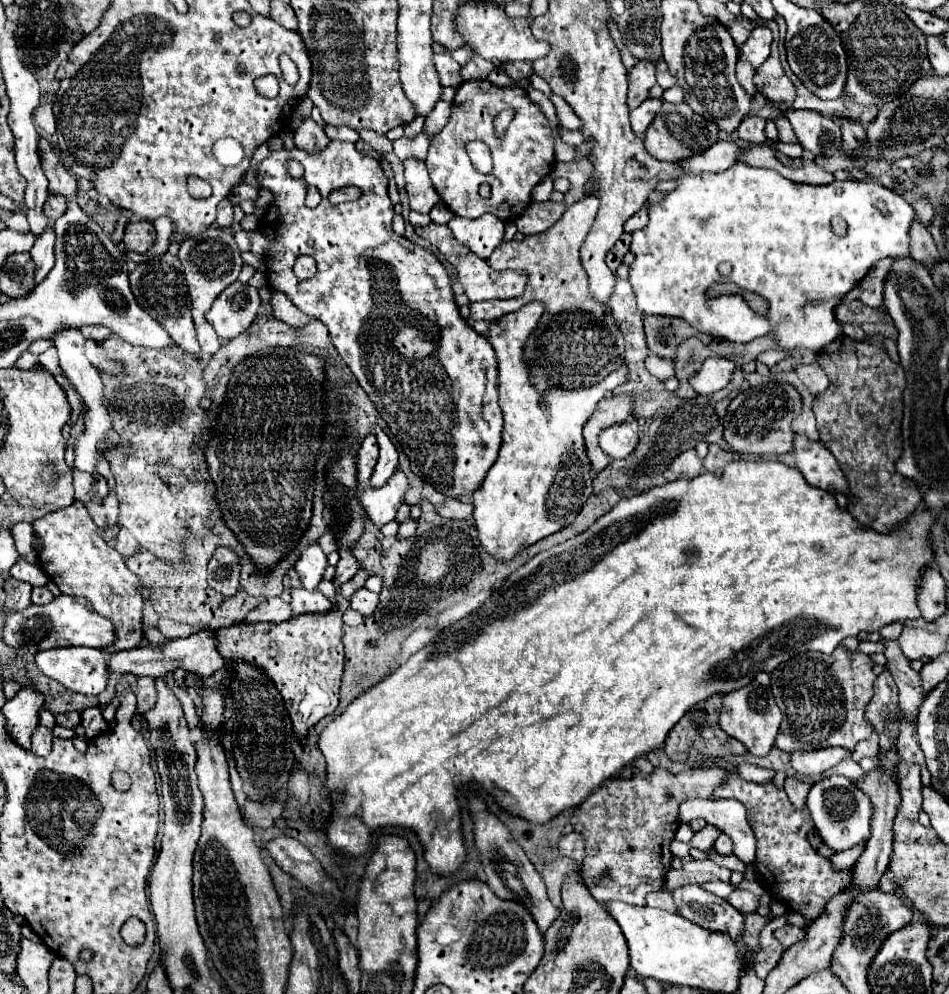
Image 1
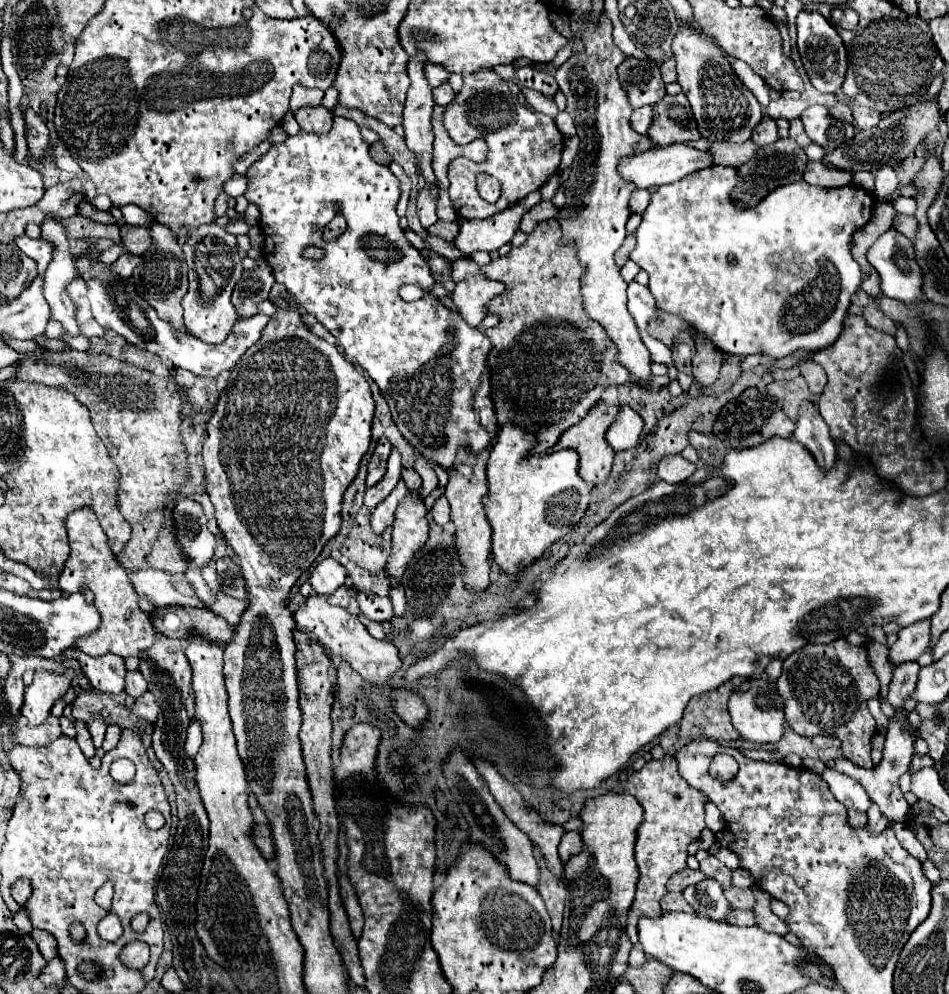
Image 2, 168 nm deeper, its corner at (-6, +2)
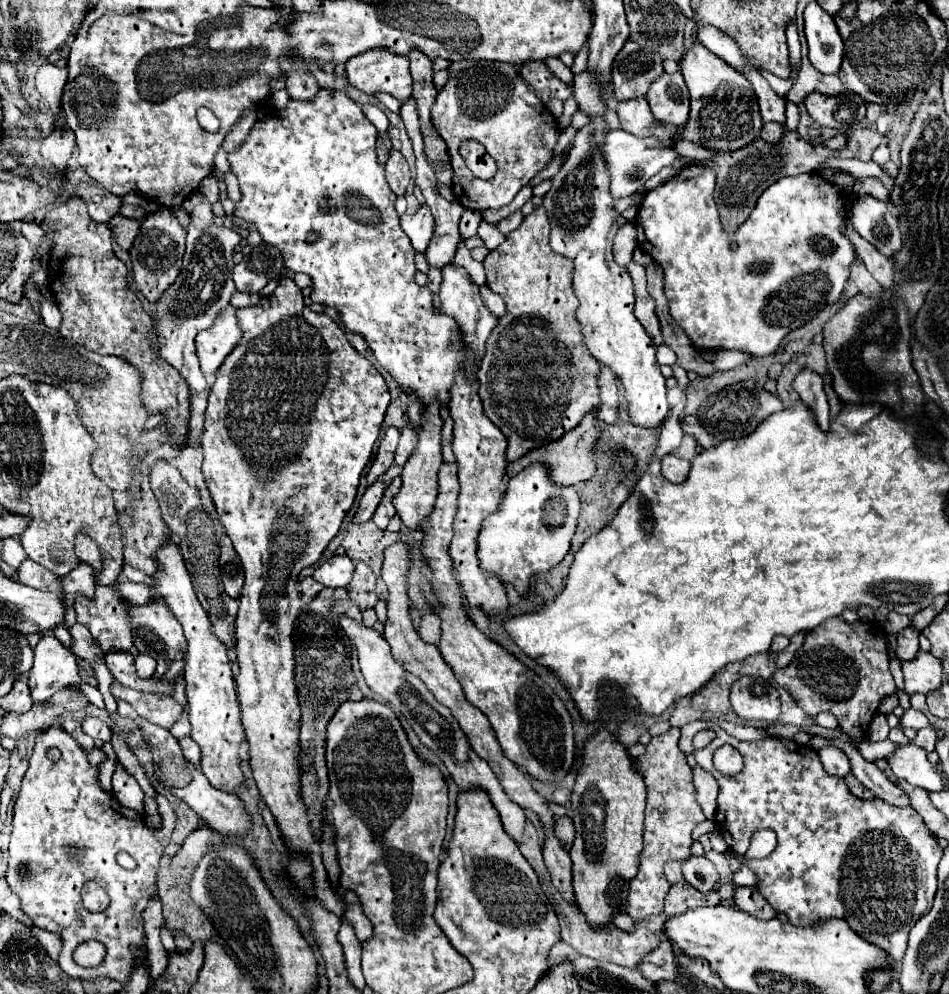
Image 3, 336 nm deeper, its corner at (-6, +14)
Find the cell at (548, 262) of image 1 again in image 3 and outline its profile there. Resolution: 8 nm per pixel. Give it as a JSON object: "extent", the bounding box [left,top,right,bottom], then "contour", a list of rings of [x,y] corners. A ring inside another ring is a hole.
{"extent":[479,206,601,462],"contour":[[[541,206],[525,216],[521,226],[507,234],[505,242],[491,250],[483,262],[487,286],[503,298],[505,314],[499,316],[499,324],[487,340],[483,364],[479,364],[479,396],[487,418],[507,438],[505,454],[509,462],[519,460],[529,450],[559,440],[565,432],[573,430],[587,412],[599,406],[597,376],[601,364],[591,356],[591,352],[587,352],[587,348],[583,348],[583,340],[579,336],[579,322],[575,320],[575,308],[579,302],[571,288],[571,262],[547,246],[547,236],[549,220]]]}

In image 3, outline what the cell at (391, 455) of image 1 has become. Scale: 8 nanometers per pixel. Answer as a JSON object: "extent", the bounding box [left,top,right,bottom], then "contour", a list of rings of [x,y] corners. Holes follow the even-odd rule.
{"extent":[353,480,385,524],"contour":[[[381,480],[375,482],[375,484],[371,484],[371,486],[367,488],[367,492],[365,492],[363,498],[361,498],[359,510],[357,510],[355,518],[353,518],[355,524],[363,524],[363,522],[371,520],[371,516],[373,516],[377,504],[379,504],[381,498],[383,498],[383,492],[385,492],[385,484],[383,484]]]}

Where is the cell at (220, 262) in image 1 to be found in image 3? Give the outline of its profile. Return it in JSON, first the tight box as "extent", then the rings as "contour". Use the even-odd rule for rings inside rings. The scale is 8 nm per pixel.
{"extent":[153,200,241,392],"contour":[[[207,200],[197,204],[191,210],[191,224],[189,224],[189,232],[187,232],[187,250],[185,250],[185,256],[183,256],[183,268],[181,268],[177,280],[171,284],[171,288],[167,288],[163,292],[163,296],[155,302],[153,318],[155,318],[155,334],[157,334],[157,344],[159,344],[159,356],[183,376],[183,380],[187,382],[191,392],[207,390],[207,382],[205,382],[203,372],[199,368],[199,360],[197,360],[197,356],[193,356],[195,336],[197,336],[199,330],[209,328],[213,324],[215,316],[225,306],[229,306],[229,298],[235,292],[235,284],[233,284],[233,278],[231,278],[231,268],[235,266],[233,264],[233,246],[239,244],[239,240],[241,238],[239,238],[237,232],[233,232],[225,226],[221,226],[221,228],[215,226],[211,204]]]}

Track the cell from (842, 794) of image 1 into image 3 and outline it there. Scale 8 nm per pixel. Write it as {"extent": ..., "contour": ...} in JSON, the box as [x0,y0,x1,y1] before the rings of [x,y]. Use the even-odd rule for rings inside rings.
{"extent":[819,746,851,778],"contour":[[[823,746],[819,750],[819,758],[823,762],[823,768],[833,776],[843,776],[845,778],[851,772],[849,758],[845,756],[845,752],[841,752],[835,746]]]}

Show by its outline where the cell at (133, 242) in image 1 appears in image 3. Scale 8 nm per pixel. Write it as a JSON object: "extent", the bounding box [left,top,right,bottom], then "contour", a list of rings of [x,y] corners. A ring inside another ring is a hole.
{"extent":[109,216,141,250],"contour":[[[115,216],[109,220],[109,230],[113,232],[113,238],[115,242],[123,248],[123,250],[129,250],[137,232],[139,232],[139,226],[141,222],[139,220],[131,220],[131,218],[125,218],[125,216]]]}

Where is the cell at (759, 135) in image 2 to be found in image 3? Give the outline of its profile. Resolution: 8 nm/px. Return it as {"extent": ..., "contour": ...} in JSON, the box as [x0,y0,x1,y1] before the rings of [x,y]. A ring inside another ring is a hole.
{"extent":[761,122,783,144],"contour":[[[767,122],[767,124],[763,126],[761,138],[763,138],[765,142],[769,142],[769,144],[775,144],[775,142],[779,142],[779,140],[783,138],[783,128],[781,128],[781,124]]]}

